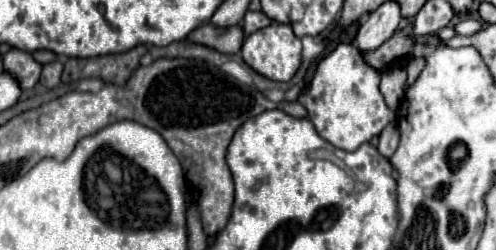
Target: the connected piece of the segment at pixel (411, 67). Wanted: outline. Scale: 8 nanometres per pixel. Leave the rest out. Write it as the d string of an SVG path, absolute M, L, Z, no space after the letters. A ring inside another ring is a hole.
M414 58L414 60L408 62L408 66L406 66L406 70L408 70L408 80L406 80L406 86L404 86L404 88L410 88L410 86L416 82L418 74L422 72L422 64L424 64L422 58Z

